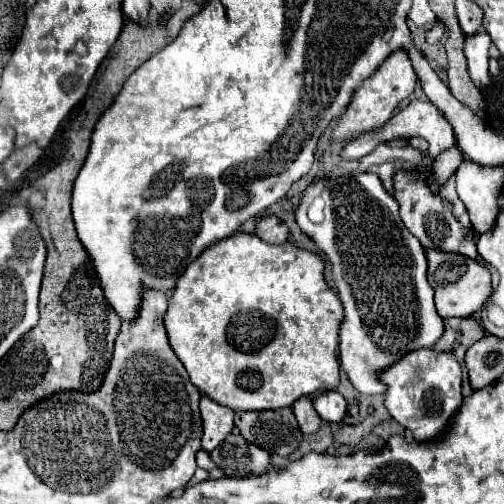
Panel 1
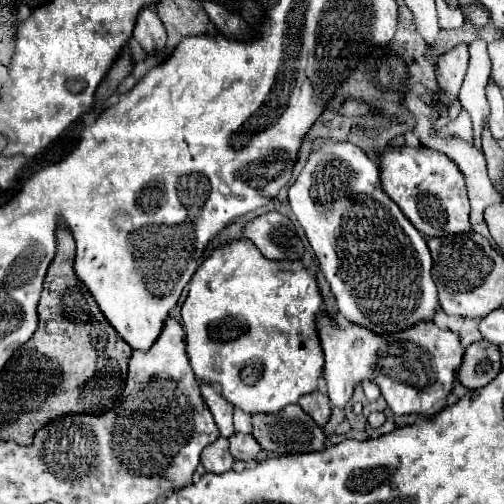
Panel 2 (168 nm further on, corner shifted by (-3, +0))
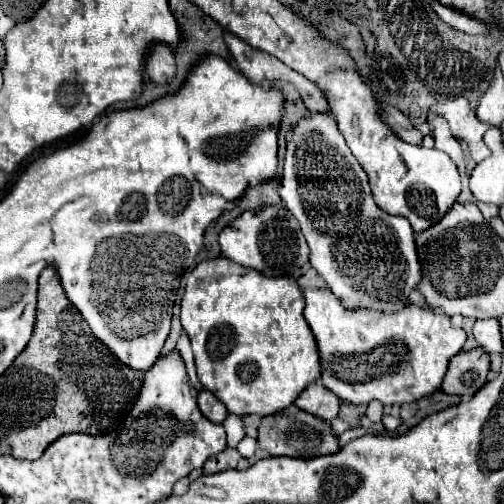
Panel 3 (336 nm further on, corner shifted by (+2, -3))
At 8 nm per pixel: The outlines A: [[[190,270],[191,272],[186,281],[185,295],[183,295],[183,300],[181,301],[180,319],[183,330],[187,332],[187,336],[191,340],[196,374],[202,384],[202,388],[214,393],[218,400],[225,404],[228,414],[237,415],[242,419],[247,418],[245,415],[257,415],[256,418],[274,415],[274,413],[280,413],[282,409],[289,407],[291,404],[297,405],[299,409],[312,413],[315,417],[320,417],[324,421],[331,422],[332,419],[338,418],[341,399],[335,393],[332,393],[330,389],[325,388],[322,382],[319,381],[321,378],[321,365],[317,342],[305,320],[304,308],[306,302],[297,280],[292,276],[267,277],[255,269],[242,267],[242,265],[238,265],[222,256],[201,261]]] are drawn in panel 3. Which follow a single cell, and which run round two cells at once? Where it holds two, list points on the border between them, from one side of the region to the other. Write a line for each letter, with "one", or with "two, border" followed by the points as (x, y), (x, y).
A: two, border (318, 381), (311, 382), (294, 399), (294, 403)

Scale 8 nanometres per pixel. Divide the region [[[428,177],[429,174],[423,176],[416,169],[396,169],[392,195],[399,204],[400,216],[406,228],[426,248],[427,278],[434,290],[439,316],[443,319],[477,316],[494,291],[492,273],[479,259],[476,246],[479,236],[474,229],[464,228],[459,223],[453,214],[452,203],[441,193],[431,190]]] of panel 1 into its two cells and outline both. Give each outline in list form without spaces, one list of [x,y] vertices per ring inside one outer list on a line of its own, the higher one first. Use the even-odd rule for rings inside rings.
[[[416,169],[395,170],[393,187],[396,202],[399,204],[400,216],[406,228],[419,239],[426,249],[443,250],[448,253],[462,254],[463,257],[478,259],[476,241],[478,234],[474,229],[464,228],[453,214],[453,205],[441,193],[431,190],[428,175],[423,176]]]
[[[426,249],[428,261],[427,278],[434,290],[434,302],[437,313],[443,319],[457,318],[464,319],[465,316],[477,316],[492,291],[492,273],[481,259],[463,257],[462,254],[448,253],[443,250]]]

